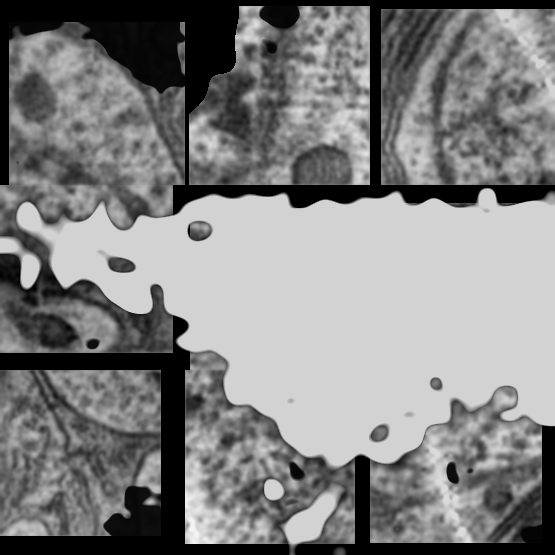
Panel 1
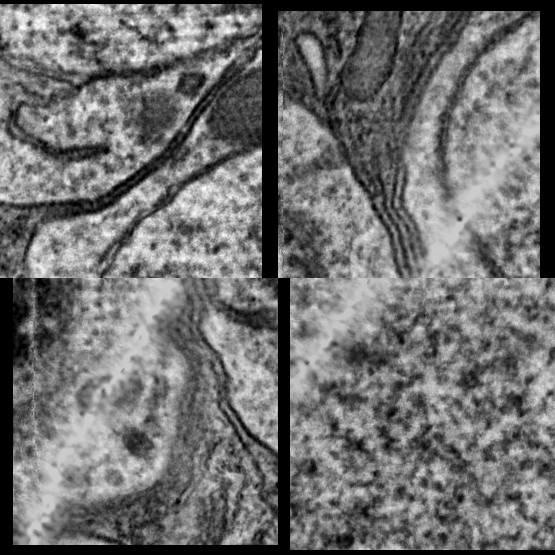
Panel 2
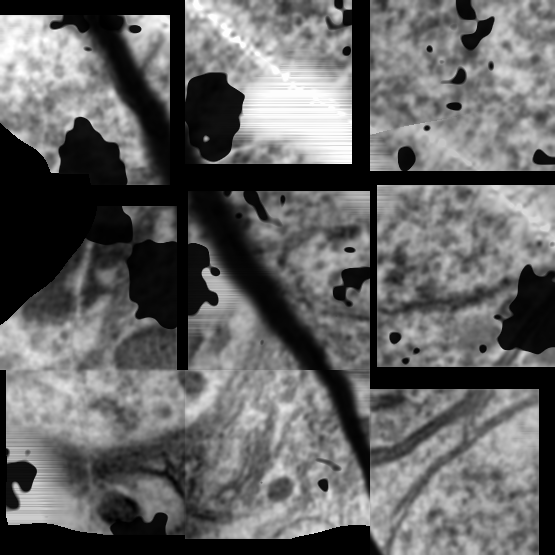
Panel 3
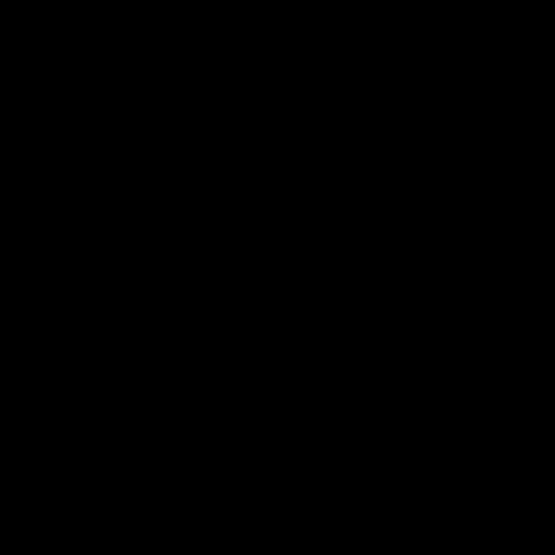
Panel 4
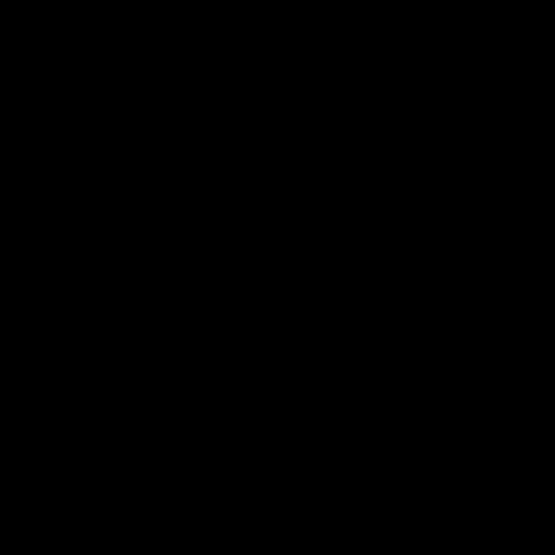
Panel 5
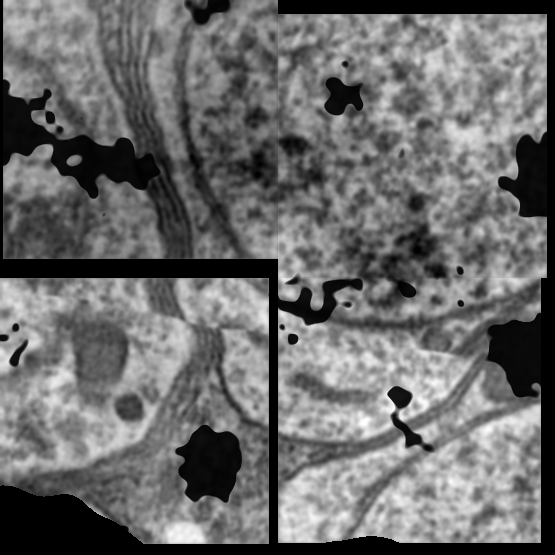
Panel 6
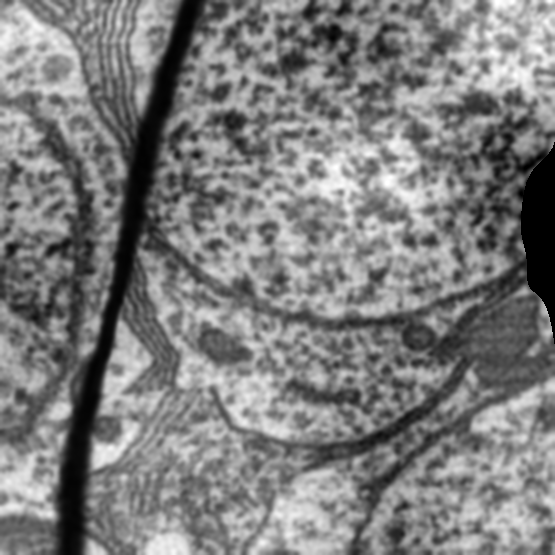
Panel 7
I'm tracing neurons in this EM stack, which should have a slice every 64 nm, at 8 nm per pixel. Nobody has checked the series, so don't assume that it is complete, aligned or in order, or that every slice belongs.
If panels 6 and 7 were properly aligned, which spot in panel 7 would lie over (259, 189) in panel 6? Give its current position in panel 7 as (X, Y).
(191, 202)

